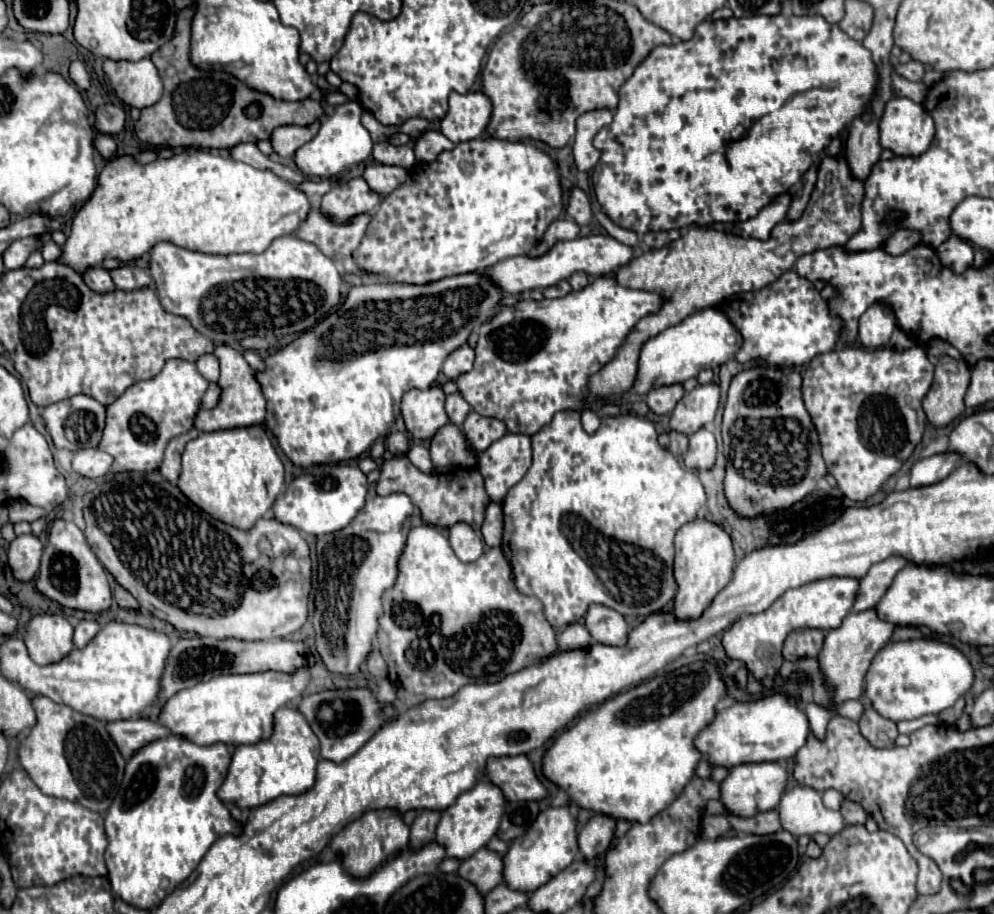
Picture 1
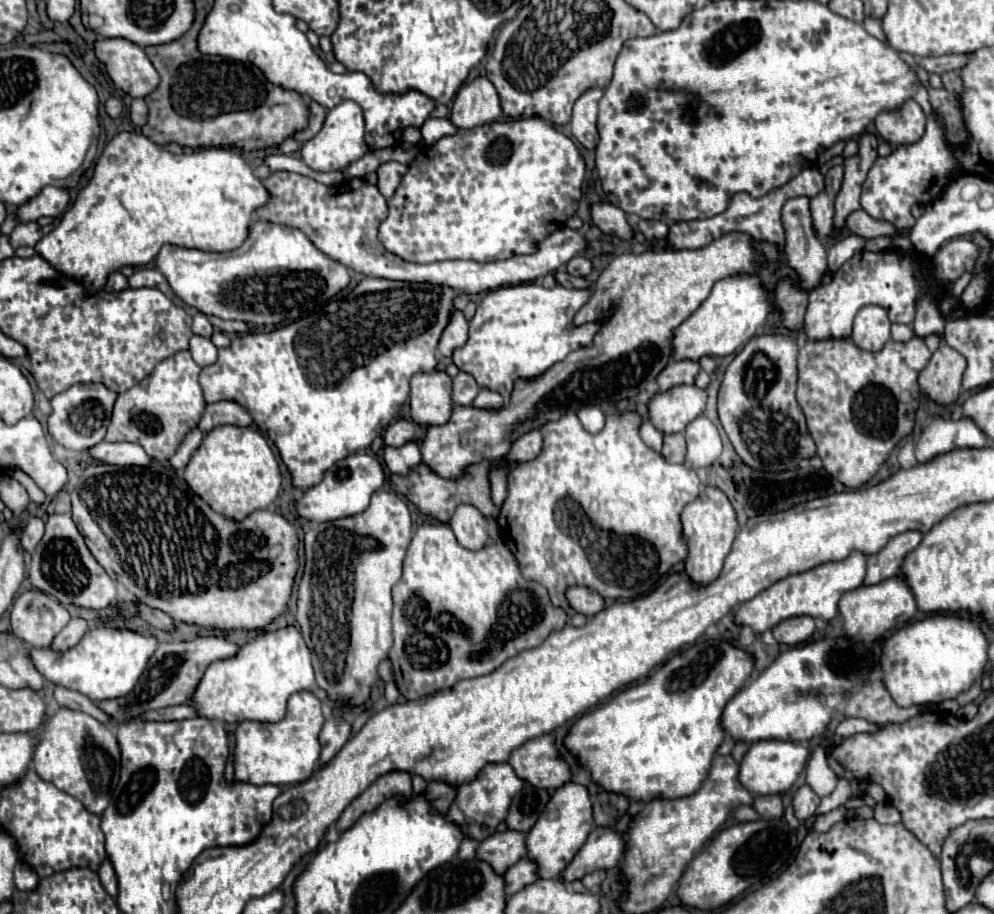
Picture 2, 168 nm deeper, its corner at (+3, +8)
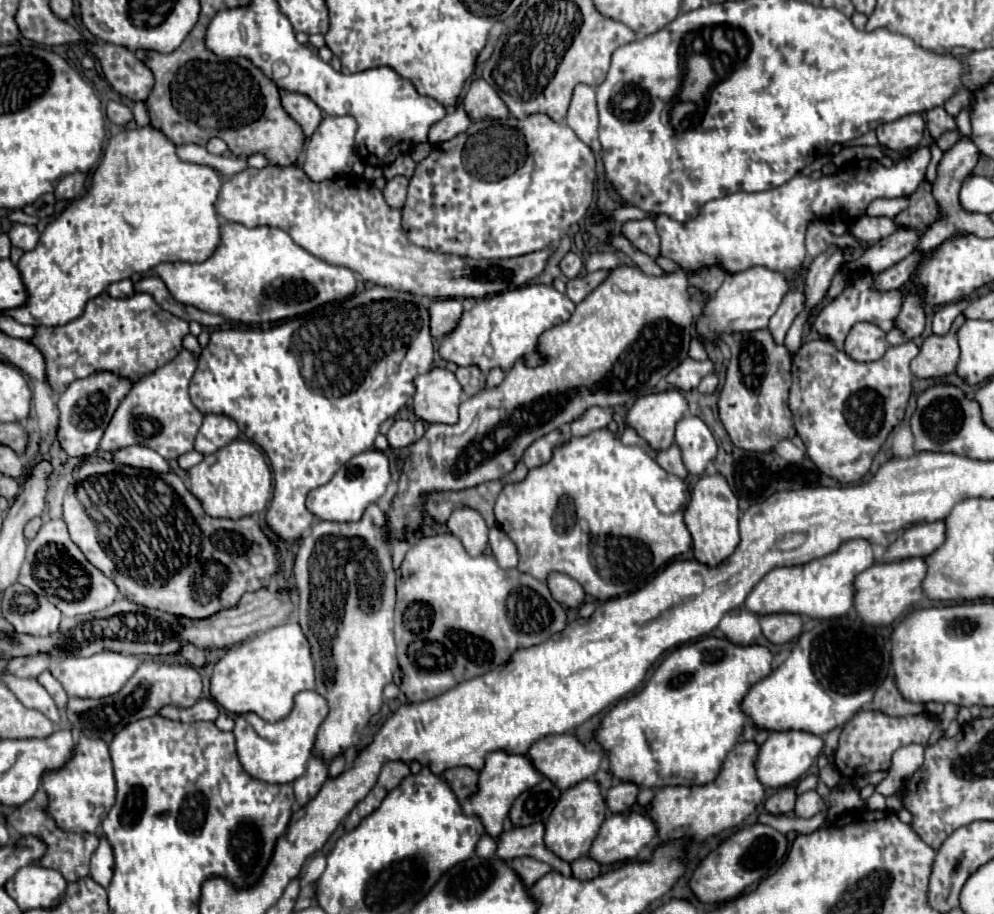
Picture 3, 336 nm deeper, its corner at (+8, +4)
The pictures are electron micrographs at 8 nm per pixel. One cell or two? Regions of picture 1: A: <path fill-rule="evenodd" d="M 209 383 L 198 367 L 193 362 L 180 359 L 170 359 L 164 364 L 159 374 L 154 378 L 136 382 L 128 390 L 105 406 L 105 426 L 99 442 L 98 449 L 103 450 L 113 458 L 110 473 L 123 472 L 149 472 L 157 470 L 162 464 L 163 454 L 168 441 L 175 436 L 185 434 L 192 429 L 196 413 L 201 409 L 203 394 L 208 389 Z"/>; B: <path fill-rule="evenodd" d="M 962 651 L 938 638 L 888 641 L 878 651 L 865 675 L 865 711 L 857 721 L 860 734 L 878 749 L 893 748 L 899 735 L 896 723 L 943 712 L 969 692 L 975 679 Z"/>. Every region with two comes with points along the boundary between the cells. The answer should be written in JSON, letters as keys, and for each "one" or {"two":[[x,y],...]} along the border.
{"A":"one","B":{"two":[[867,703],[883,717],[891,719],[895,723]]}}

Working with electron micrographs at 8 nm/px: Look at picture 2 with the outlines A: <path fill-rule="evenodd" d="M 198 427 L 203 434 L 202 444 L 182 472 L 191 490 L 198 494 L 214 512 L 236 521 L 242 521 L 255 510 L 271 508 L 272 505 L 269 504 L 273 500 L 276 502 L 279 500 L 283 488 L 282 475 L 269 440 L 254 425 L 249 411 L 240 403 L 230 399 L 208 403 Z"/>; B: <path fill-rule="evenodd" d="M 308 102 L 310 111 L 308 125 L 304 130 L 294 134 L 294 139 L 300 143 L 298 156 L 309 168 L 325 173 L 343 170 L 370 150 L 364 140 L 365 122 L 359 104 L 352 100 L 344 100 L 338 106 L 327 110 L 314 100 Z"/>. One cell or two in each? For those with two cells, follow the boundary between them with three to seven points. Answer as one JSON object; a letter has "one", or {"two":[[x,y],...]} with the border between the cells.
{"A":{"two":[[253,425],[218,425],[203,435]]},"B":{"two":[[327,110],[320,129],[312,137],[300,144]]}}

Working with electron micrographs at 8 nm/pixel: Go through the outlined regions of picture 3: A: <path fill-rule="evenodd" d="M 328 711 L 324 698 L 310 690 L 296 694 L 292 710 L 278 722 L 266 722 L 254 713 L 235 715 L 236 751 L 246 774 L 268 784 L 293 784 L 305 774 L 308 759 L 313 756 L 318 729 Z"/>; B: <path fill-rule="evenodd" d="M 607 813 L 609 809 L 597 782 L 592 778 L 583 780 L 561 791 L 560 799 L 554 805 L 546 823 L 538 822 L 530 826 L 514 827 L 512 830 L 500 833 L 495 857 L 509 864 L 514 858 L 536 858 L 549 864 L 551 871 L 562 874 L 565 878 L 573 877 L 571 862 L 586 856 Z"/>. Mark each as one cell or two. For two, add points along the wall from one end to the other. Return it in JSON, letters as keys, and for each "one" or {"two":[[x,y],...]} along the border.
{"A":"one","B":{"two":[[545,823],[542,836],[543,844],[555,855],[570,863]]}}

